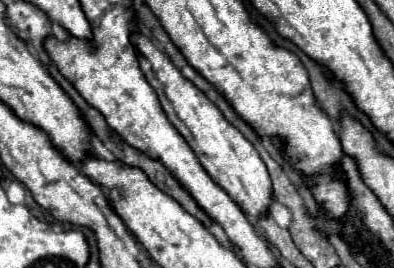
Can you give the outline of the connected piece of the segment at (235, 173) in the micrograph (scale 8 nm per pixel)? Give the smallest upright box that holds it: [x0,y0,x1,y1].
[130,32,272,218]

